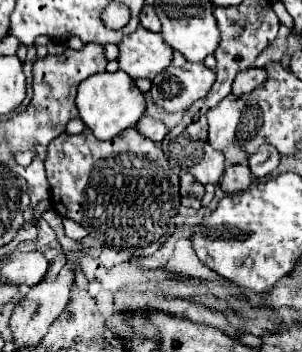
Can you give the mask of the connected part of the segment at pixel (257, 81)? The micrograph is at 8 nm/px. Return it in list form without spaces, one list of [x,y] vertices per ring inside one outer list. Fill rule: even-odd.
[[[250,68],[250,70],[242,70],[238,72],[234,84],[232,84],[232,94],[234,96],[242,96],[254,88],[258,88],[264,80],[266,80],[266,70],[264,68]]]

